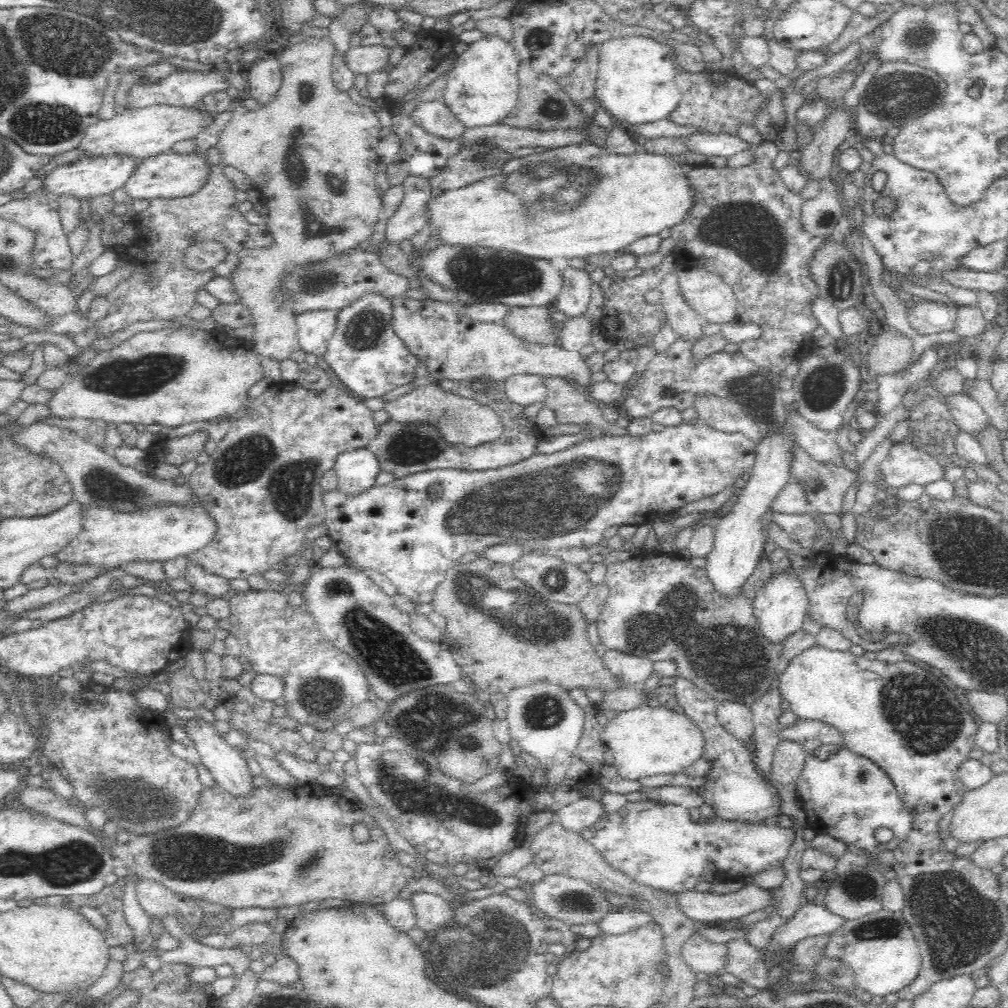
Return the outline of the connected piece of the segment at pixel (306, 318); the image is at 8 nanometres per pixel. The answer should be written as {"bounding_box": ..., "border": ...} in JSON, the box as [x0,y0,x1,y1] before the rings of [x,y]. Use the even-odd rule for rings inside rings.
{"bounding_box":[295,310,336,358],"border":[[[318,310],[295,317],[297,339],[302,352],[317,358],[327,354],[329,338],[335,331],[335,314],[336,311]]]}

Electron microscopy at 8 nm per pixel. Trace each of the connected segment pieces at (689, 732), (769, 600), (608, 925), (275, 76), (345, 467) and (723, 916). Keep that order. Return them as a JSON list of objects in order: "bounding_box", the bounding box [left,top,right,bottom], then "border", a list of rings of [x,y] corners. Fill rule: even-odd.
[{"bounding_box":[599,703,703,776],"border":[[[651,703],[643,707],[616,712],[599,734],[600,740],[614,752],[616,764],[622,776],[650,776],[653,774],[680,773],[683,768],[703,756],[703,732],[686,713],[678,714],[674,709]]]},{"bounding_box":[753,574,807,646],"border":[[[783,574],[771,575],[766,585],[757,590],[753,600],[753,613],[762,638],[772,646],[781,646],[785,640],[801,630],[806,618],[807,606],[807,594],[795,578]]]},{"bounding_box":[598,907,652,934],"border":[[[631,907],[623,909],[610,909],[602,918],[598,918],[598,930],[604,934],[620,934],[639,928],[652,919],[648,912],[635,910]]]},{"bounding_box":[245,56,282,106],"border":[[[278,56],[255,61],[246,72],[245,79],[248,84],[247,96],[254,98],[260,106],[270,104],[281,87],[282,65]]]},{"bounding_box":[334,448,382,499],"border":[[[367,448],[341,454],[334,470],[339,478],[339,491],[350,499],[377,486],[376,478],[382,472],[378,457]]]},{"bounding_box":[670,885,774,926],"border":[[[745,885],[738,892],[716,894],[712,890],[680,890],[670,892],[678,910],[692,919],[697,926],[703,923],[730,921],[762,908],[768,902],[774,902],[771,892],[766,892],[756,886]]]}]

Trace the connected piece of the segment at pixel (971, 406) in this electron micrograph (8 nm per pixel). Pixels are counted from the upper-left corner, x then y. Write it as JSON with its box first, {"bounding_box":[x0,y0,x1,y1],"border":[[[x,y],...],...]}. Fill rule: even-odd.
{"bounding_box":[948,397,993,433],"border":[[[948,397],[948,409],[952,413],[952,421],[958,428],[967,432],[984,433],[993,428],[985,409],[976,401],[966,397]]]}

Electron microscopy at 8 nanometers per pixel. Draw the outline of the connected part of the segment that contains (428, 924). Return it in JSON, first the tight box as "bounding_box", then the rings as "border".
{"bounding_box":[406,892,453,932],"border":[[[414,892],[406,899],[412,905],[416,928],[424,932],[436,932],[453,916],[453,910],[442,896],[430,892]]]}

